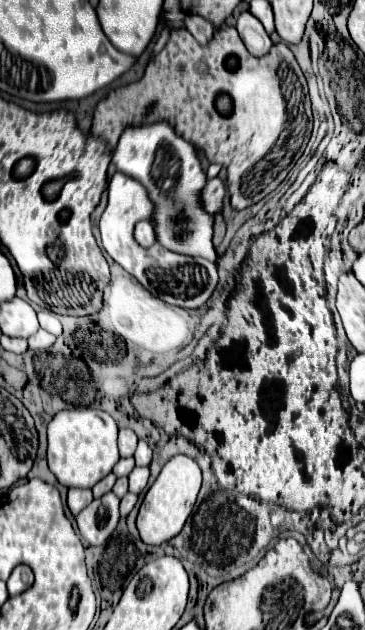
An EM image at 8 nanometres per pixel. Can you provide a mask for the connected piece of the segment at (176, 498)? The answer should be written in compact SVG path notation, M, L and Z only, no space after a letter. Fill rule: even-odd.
M173 456L163 470L159 472L157 480L153 482L153 486L147 490L143 504L139 508L139 516L137 516L137 530L139 536L145 544L153 544L159 546L167 540L171 540L173 536L177 536L185 524L185 520L189 518L197 492L201 488L201 468L197 466L197 462L189 456Z

